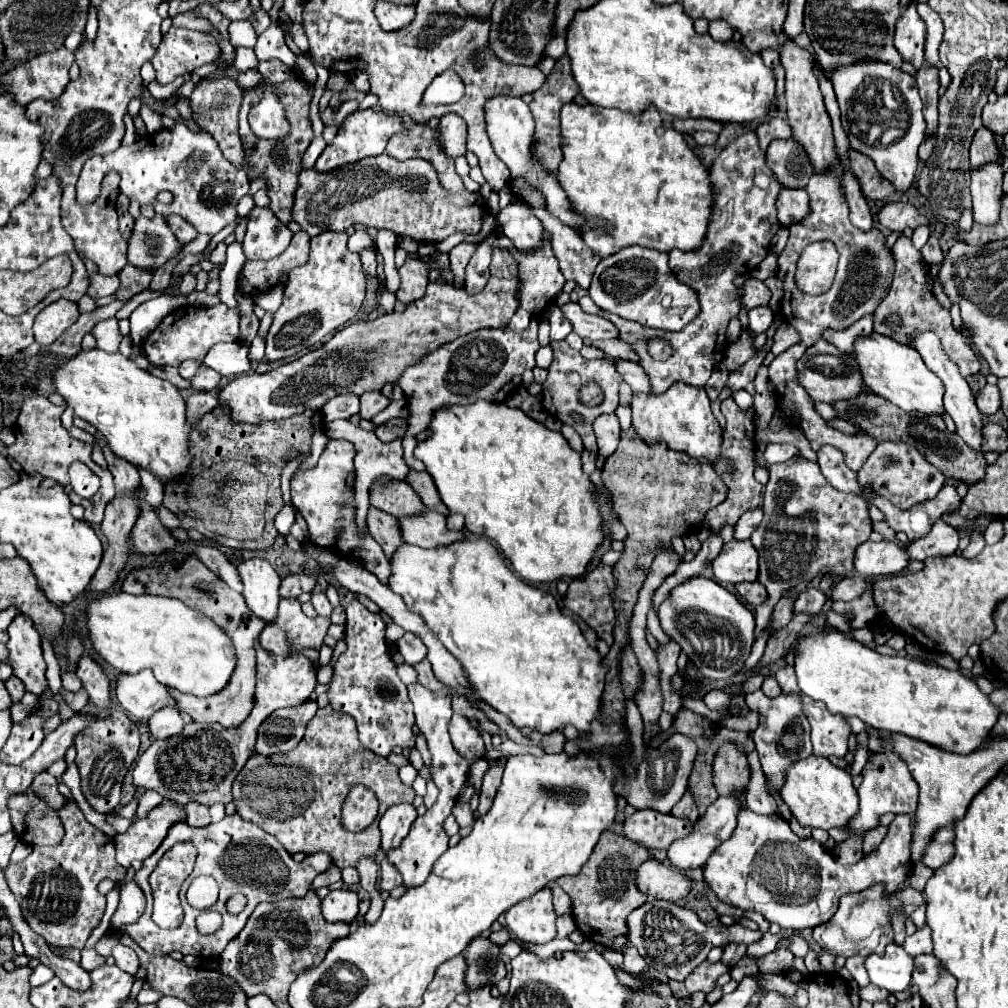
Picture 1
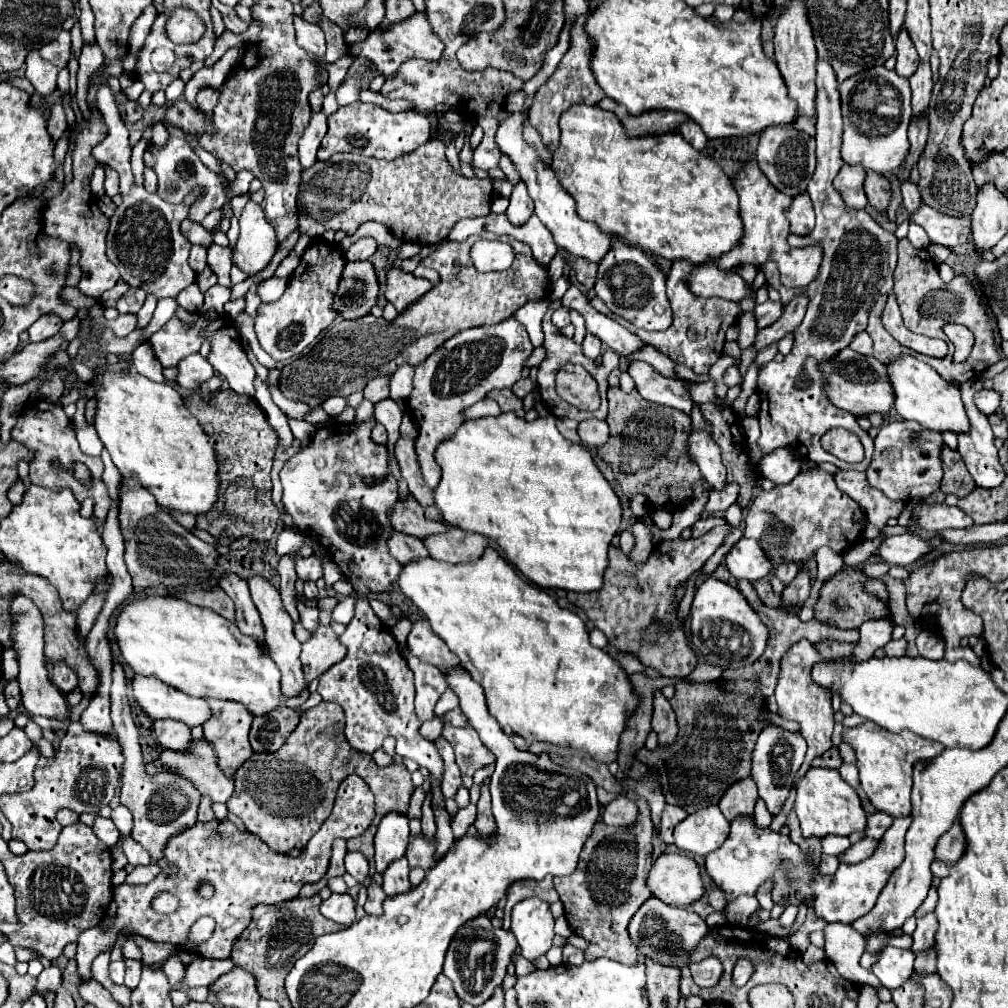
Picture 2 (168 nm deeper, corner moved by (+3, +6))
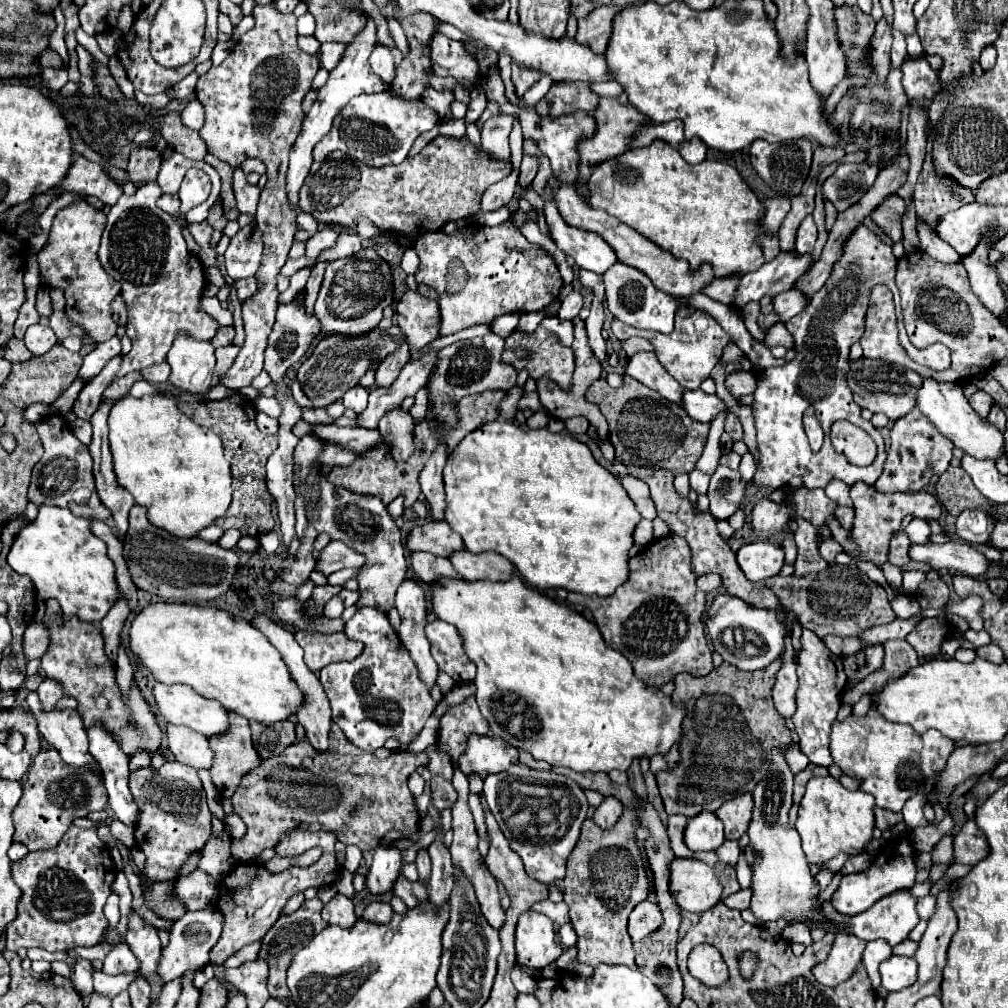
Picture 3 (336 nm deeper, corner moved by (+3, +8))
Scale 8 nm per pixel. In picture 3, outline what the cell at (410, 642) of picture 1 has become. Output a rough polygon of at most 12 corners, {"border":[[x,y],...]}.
{"border":[[433,620],[425,626],[431,654],[453,680],[473,682],[455,626]]}

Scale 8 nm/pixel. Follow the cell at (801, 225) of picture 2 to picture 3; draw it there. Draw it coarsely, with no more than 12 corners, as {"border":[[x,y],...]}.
{"border":[[813,216],[801,222],[795,250],[799,254],[813,252],[817,226]]}

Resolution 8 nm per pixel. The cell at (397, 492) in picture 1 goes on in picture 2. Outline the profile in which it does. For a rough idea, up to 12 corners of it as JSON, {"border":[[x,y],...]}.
{"border":[[409,496],[397,502],[391,524],[397,532],[425,540],[447,532],[431,522],[423,506]]}

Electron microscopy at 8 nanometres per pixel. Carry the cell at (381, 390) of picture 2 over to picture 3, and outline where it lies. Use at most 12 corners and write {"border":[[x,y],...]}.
{"border":[[401,344],[375,374],[377,388],[389,388],[409,362],[409,346]]}

